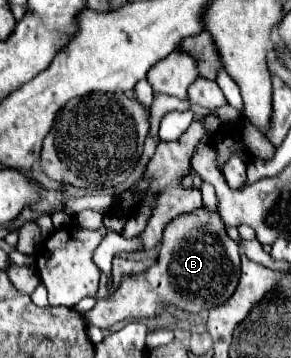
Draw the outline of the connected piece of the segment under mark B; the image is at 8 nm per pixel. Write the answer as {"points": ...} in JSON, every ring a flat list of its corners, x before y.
{"points":[[205,206,181,214,165,228,165,240,161,242,159,260,143,274,123,278,117,292,107,302,97,302,93,310,82,314,87,326,99,326,107,330,115,322,125,318,153,318,163,308,159,302,173,302,197,314,203,306,211,308,225,302,239,282,239,246,229,238,225,222,217,210]]}

